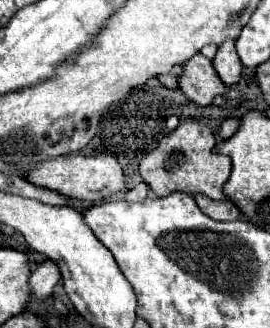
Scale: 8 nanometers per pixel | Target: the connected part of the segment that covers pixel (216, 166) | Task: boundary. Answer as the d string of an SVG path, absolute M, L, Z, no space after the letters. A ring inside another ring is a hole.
M183 121L175 131L165 135L151 153L143 157L139 163L139 173L149 189L159 197L173 191L183 191L189 195L203 193L211 199L225 199L223 183L229 179L231 159L213 153L215 143L215 133L207 125L199 121Z

